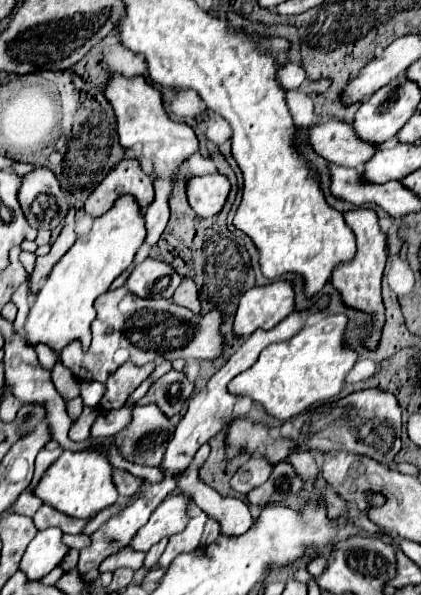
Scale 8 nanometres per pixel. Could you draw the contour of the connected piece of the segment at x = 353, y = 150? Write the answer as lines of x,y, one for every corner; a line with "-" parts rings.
335,115
317,117
307,129
307,143
317,155
343,167
359,167
377,151
371,143
357,139
353,127

